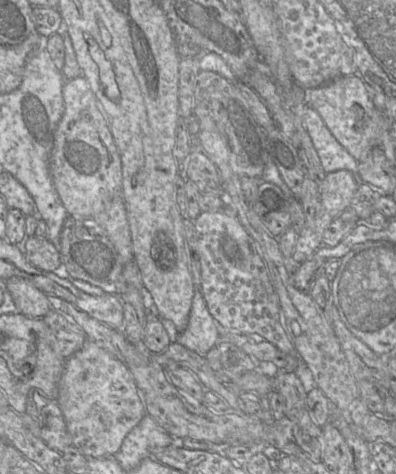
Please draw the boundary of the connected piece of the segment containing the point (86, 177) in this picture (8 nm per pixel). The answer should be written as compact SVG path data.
M81 75L65 80L62 97L64 112L54 133L49 170L68 215L92 218L121 195L121 158L87 79Z

